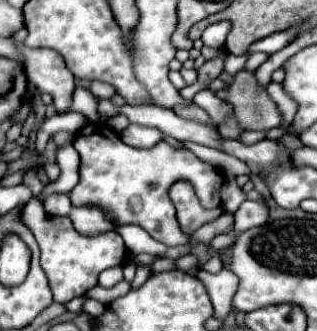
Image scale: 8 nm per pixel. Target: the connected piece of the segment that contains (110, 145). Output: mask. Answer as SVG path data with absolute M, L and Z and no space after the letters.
M88 123L74 139L74 149L82 157L82 185L69 193L72 205L102 205L116 215L118 225L140 225L157 241L168 246L190 243L190 235L181 230L174 204L168 197L168 187L184 179L196 185L196 195L204 209L218 209L221 205L220 189L224 174L214 165L200 161L188 149L174 149L166 141L150 149L136 149L126 145L118 133L106 123Z

